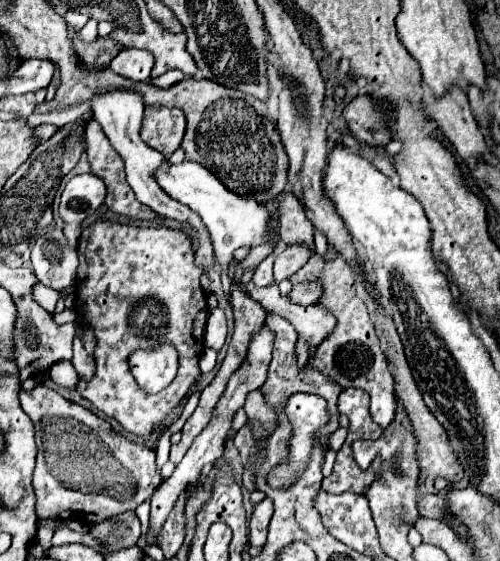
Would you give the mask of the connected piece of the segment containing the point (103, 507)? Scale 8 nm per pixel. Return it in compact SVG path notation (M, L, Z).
M37 384L31 392L21 388L19 402L23 412L35 424L39 460L33 474L33 490L37 498L35 512L39 518L55 518L55 520L77 518L85 526L91 526L99 520L111 518L125 510L135 510L161 484L161 474L155 468L155 452L149 446L129 442L127 438L117 434L109 422L91 414L87 408L63 398L61 394L43 384Z

